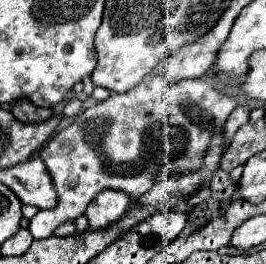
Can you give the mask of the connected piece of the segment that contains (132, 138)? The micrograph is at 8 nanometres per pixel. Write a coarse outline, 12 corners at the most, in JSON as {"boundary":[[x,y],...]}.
{"boundary":[[160,63],[40,151],[58,207],[46,239],[102,189],[136,199],[196,171],[236,103]]}

